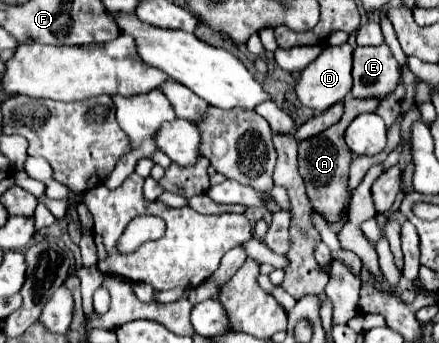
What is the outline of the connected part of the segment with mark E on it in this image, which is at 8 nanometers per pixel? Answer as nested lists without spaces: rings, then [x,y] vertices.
[[[387,45],[355,47],[353,51],[353,97],[385,97],[399,81],[399,63]]]

